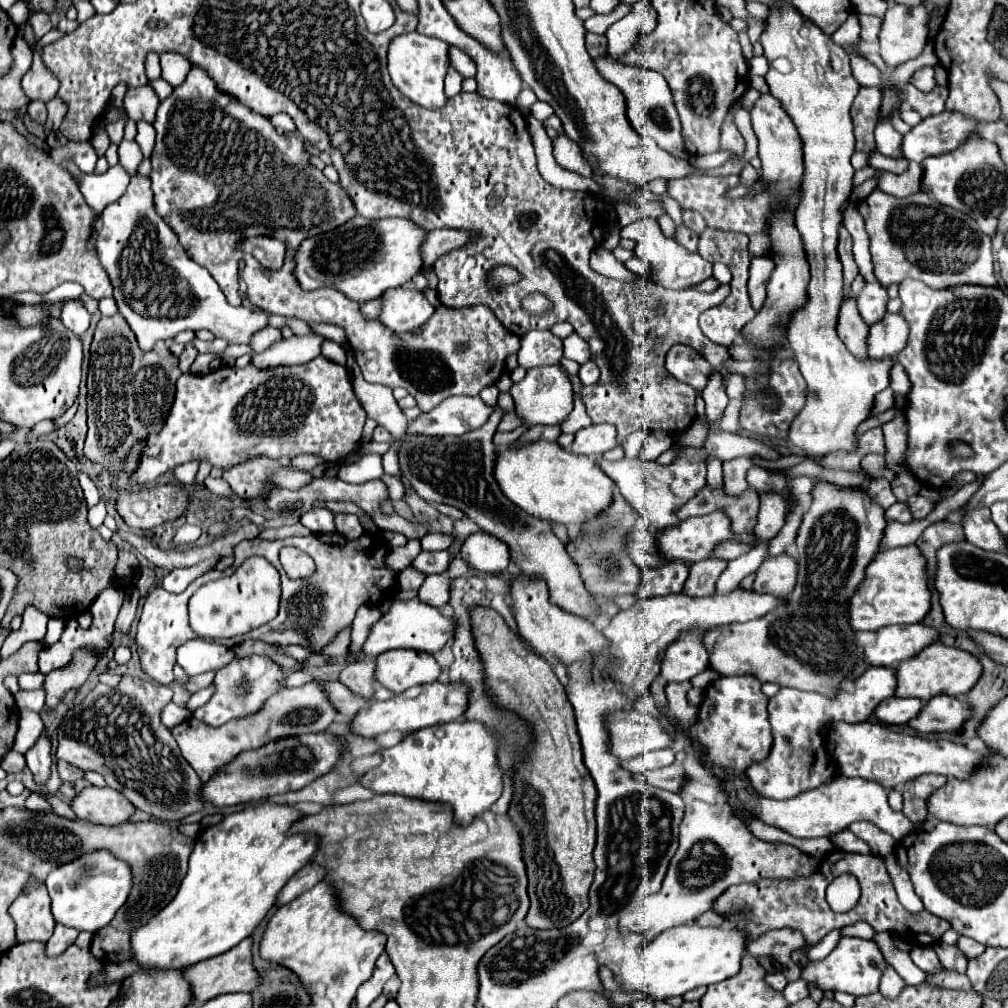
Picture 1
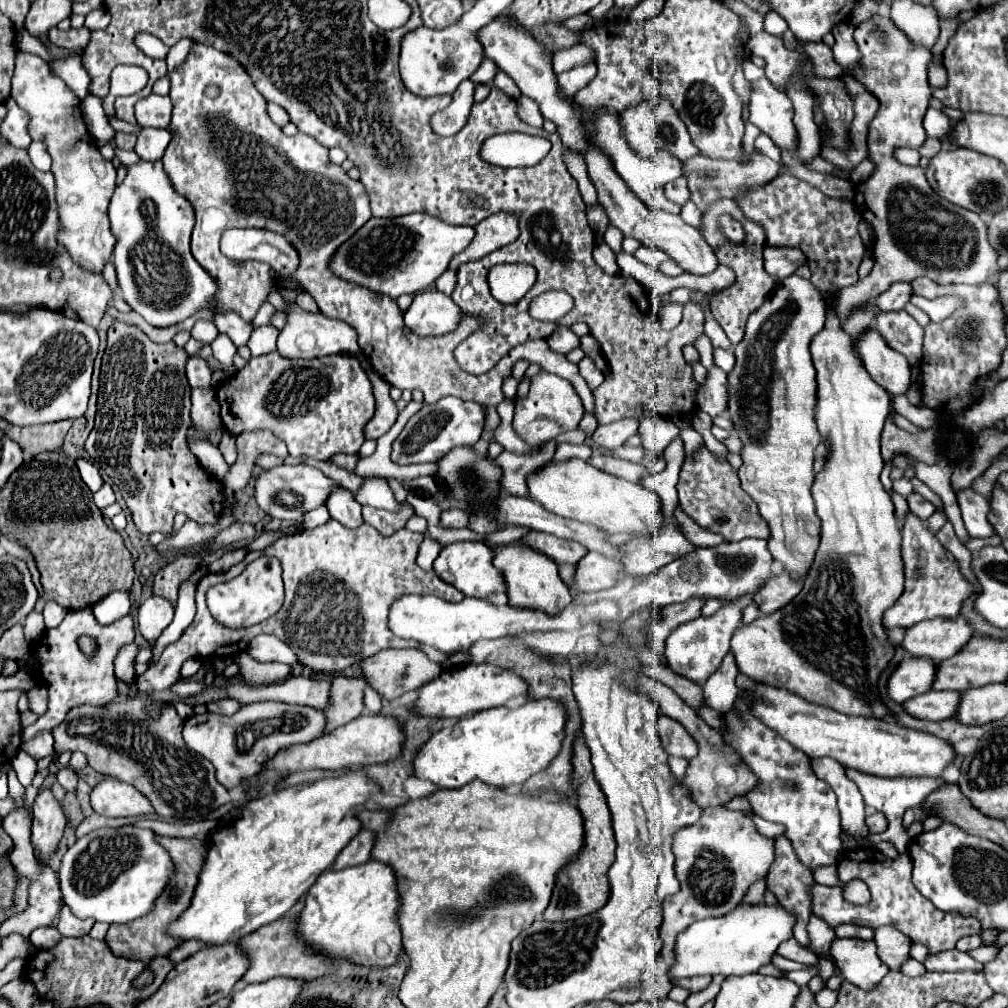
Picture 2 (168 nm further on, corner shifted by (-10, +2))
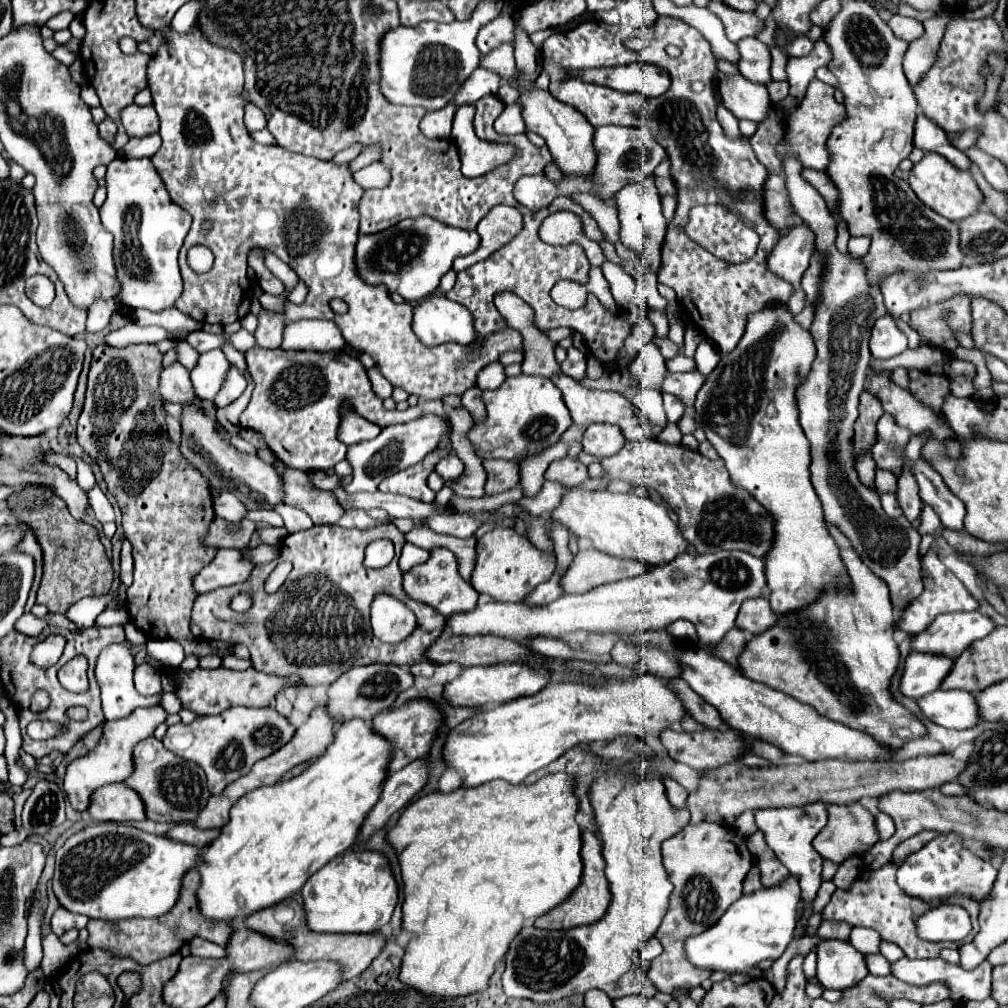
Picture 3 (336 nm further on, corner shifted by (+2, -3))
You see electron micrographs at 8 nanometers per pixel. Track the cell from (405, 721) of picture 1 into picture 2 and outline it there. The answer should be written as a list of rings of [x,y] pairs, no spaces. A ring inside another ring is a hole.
[[[469,662],[463,666],[445,668],[437,680],[425,684],[419,692],[419,698],[413,704],[413,710],[431,718],[463,718],[473,712],[481,712],[487,708],[503,706],[507,700],[523,696],[527,698],[529,684],[515,672],[505,670],[493,662]]]

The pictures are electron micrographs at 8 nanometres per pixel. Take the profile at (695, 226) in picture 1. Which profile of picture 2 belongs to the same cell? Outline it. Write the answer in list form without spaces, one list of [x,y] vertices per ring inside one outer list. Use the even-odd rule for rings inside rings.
[[[753,152],[753,158],[747,165],[735,161],[715,160],[701,154],[684,160],[682,163],[683,174],[687,176],[688,188],[689,192],[691,192],[691,200],[697,204],[697,208],[701,212],[705,212],[707,206],[713,204],[717,198],[745,196],[751,188],[765,186],[765,184],[769,184],[769,180],[775,180],[781,174],[781,164],[773,162],[771,158],[767,158],[765,154],[759,154],[759,152]],[[710,170],[715,171],[716,176],[712,179],[706,179],[704,174]]]

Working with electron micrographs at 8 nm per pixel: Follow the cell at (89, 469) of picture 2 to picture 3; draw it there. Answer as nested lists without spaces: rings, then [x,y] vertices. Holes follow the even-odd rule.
[[[51,453],[51,455],[47,455],[47,461],[59,465],[69,475],[69,479],[77,479],[77,463],[73,457],[61,455],[61,453]]]

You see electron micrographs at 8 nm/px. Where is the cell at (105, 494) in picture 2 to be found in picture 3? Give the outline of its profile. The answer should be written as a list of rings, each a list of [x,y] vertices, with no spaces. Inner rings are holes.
[[[75,459],[77,461],[77,483],[79,483],[79,487],[85,491],[85,493],[89,493],[93,487],[95,487],[95,477],[93,477],[93,471],[91,471],[91,467],[83,461],[83,459]]]

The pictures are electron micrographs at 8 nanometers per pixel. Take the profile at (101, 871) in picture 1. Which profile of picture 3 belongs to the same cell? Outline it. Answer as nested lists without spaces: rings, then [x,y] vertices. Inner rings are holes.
[[[125,823],[89,825],[71,835],[65,845],[55,853],[53,893],[61,907],[89,919],[119,921],[135,917],[161,917],[175,905],[181,889],[181,879],[187,869],[197,865],[197,855],[199,849],[193,845],[175,843],[167,837],[157,837]]]

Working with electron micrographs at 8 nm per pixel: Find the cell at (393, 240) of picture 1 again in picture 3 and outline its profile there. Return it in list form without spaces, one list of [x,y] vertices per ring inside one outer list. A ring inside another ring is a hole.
[[[425,215],[403,219],[379,233],[361,233],[355,247],[355,265],[367,285],[385,285],[389,295],[399,293],[405,301],[415,303],[437,289],[439,279],[451,269],[455,257],[475,251],[477,245],[479,235],[475,231],[447,227]]]

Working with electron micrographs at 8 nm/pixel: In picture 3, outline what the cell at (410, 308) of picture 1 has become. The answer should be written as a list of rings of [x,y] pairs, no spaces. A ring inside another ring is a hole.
[[[429,295],[413,307],[413,333],[423,345],[441,345],[445,339],[469,345],[475,339],[471,313],[445,295]]]

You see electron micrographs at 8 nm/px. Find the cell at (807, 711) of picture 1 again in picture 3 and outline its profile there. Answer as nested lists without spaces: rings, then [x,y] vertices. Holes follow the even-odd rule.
[[[909,653],[905,659],[905,671],[899,681],[899,691],[909,699],[919,699],[939,687],[949,673],[953,659],[937,657],[929,653]]]

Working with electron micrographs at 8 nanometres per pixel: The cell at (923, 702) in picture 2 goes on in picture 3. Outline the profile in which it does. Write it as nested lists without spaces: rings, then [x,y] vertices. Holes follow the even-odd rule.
[[[933,691],[917,701],[923,715],[945,729],[969,729],[979,721],[973,695],[967,691]]]

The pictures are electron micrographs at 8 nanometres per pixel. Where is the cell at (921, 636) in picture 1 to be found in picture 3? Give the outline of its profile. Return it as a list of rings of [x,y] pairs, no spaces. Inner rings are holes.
[[[979,611],[937,615],[923,633],[911,637],[911,651],[955,659],[969,643],[989,635],[993,629],[995,623]]]

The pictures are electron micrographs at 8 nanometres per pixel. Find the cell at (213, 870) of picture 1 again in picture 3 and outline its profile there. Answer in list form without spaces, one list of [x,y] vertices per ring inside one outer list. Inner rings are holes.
[[[349,719],[345,723],[341,723],[337,727],[337,733],[335,733],[335,741],[333,745],[329,745],[329,749],[307,769],[303,771],[301,775],[293,777],[293,779],[287,779],[287,781],[279,781],[277,785],[267,785],[267,787],[259,787],[247,795],[243,795],[231,809],[231,819],[227,825],[221,827],[221,835],[207,847],[203,849],[203,853],[199,855],[201,859],[197,861],[197,871],[201,875],[201,885],[197,889],[197,905],[199,905],[199,913],[205,915],[207,919],[213,919],[213,921],[225,921],[225,923],[233,923],[235,919],[239,917],[249,917],[257,911],[263,911],[263,909],[269,909],[269,907],[275,907],[277,903],[293,897],[305,883],[307,879],[317,873],[323,865],[327,865],[333,857],[337,857],[339,853],[347,851],[357,833],[359,833],[359,827],[363,823],[363,819],[367,817],[367,813],[371,811],[371,807],[377,803],[381,791],[383,791],[383,783],[385,783],[385,775],[387,775],[387,763],[389,763],[389,743],[385,739],[381,739],[377,733],[373,733],[371,725],[363,719]]]

